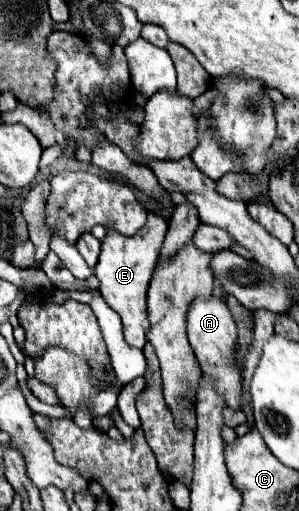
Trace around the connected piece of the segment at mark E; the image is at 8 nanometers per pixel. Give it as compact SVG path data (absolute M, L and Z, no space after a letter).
M148 213L148 223L132 237L124 237L108 227L108 235L102 241L100 261L94 267L94 273L100 281L100 293L104 301L122 317L126 343L136 349L144 347L146 331L150 329L146 291L148 291L148 281L152 277L152 269L160 257L160 249L162 249L166 231L168 231L166 219L154 213Z

